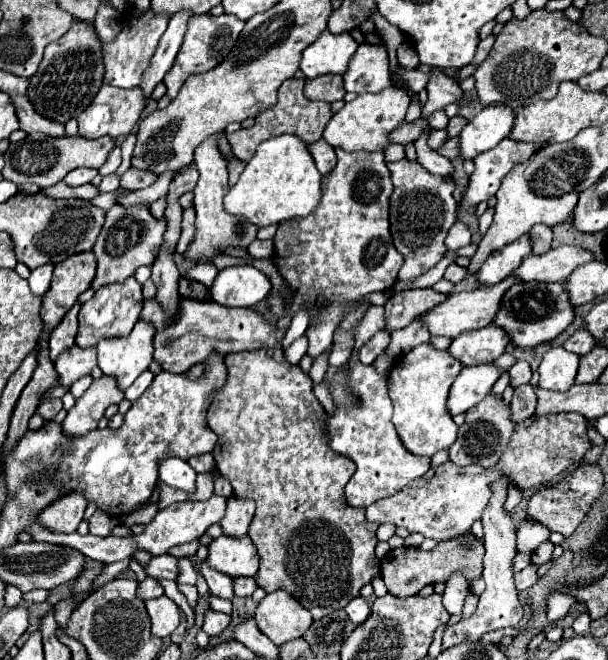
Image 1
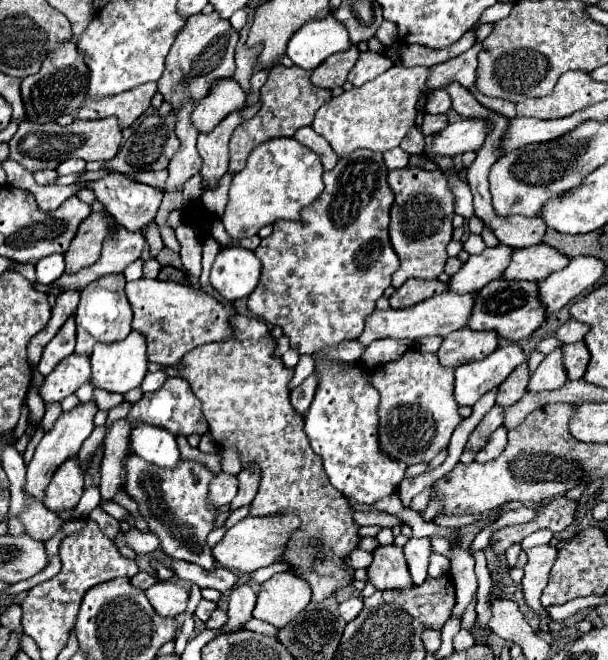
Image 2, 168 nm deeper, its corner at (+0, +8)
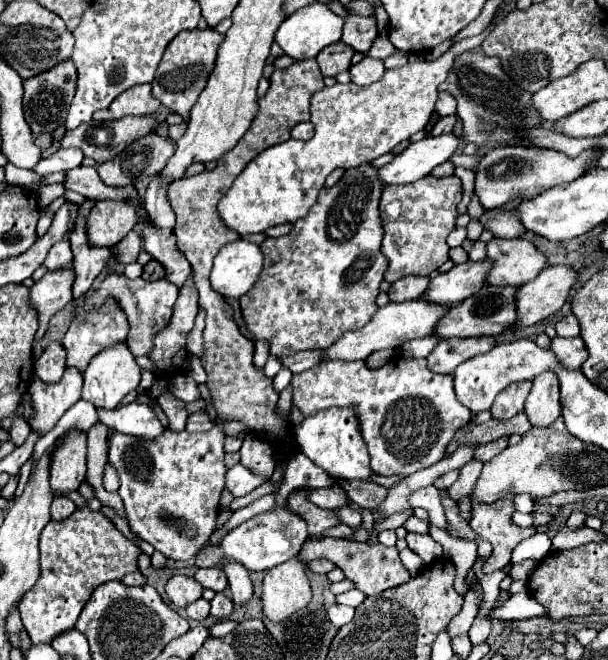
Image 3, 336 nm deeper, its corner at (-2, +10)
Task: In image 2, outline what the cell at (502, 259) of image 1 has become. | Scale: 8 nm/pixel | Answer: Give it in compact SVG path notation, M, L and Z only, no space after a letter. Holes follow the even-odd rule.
M498 245L494 249L484 249L480 255L470 257L448 281L448 289L454 293L474 293L480 291L490 281L502 277L502 271L510 263L510 247Z

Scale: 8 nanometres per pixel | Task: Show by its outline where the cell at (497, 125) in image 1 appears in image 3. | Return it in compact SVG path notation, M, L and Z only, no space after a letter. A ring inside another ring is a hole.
M442 133L438 137L426 135L424 139L410 143L392 163L380 169L384 185L406 185L428 175L436 165L448 161L460 145L460 137L454 133Z

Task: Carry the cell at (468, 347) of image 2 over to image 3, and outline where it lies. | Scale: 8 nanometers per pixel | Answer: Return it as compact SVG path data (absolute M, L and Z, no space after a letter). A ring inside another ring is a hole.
M448 337L448 341L440 341L436 349L428 355L428 367L434 373L454 373L454 369L482 353L488 353L496 345L494 337L470 337L458 339Z

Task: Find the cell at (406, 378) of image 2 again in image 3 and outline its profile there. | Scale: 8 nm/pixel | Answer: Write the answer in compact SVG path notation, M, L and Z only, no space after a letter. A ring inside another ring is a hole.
M394 357L380 369L368 369L364 361L328 361L328 365L316 365L304 373L292 377L292 405L296 405L306 417L328 407L356 405L360 431L368 445L370 467L378 475L412 475L444 459L444 449L452 441L456 429L472 419L472 413L460 405L454 395L452 375L432 373L426 359Z

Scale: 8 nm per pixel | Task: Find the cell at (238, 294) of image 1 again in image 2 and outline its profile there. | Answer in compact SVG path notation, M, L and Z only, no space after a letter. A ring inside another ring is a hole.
M234 245L222 249L216 255L210 283L224 299L236 301L248 297L250 291L254 291L260 271L262 265L258 263L258 257L252 251Z

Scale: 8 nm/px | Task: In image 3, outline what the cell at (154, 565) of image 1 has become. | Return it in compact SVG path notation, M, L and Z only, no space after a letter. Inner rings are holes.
M216 567L198 569L198 571L194 573L194 579L196 579L202 587L208 587L208 589L214 589L214 591L224 591L224 587L228 585L226 573L224 573L222 569L216 569Z

